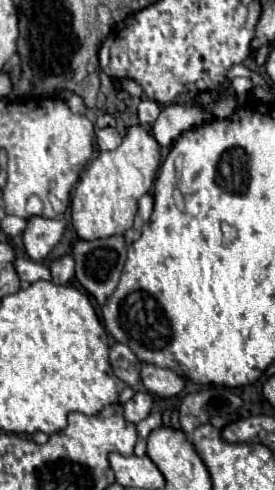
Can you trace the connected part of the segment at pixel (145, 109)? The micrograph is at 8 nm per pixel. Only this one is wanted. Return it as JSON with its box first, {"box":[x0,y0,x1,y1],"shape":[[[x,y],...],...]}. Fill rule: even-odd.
{"box":[138,98,160,124],"shape":[[[142,98],[140,106],[138,106],[138,118],[140,118],[140,124],[152,124],[160,114],[160,106],[148,98]]]}

